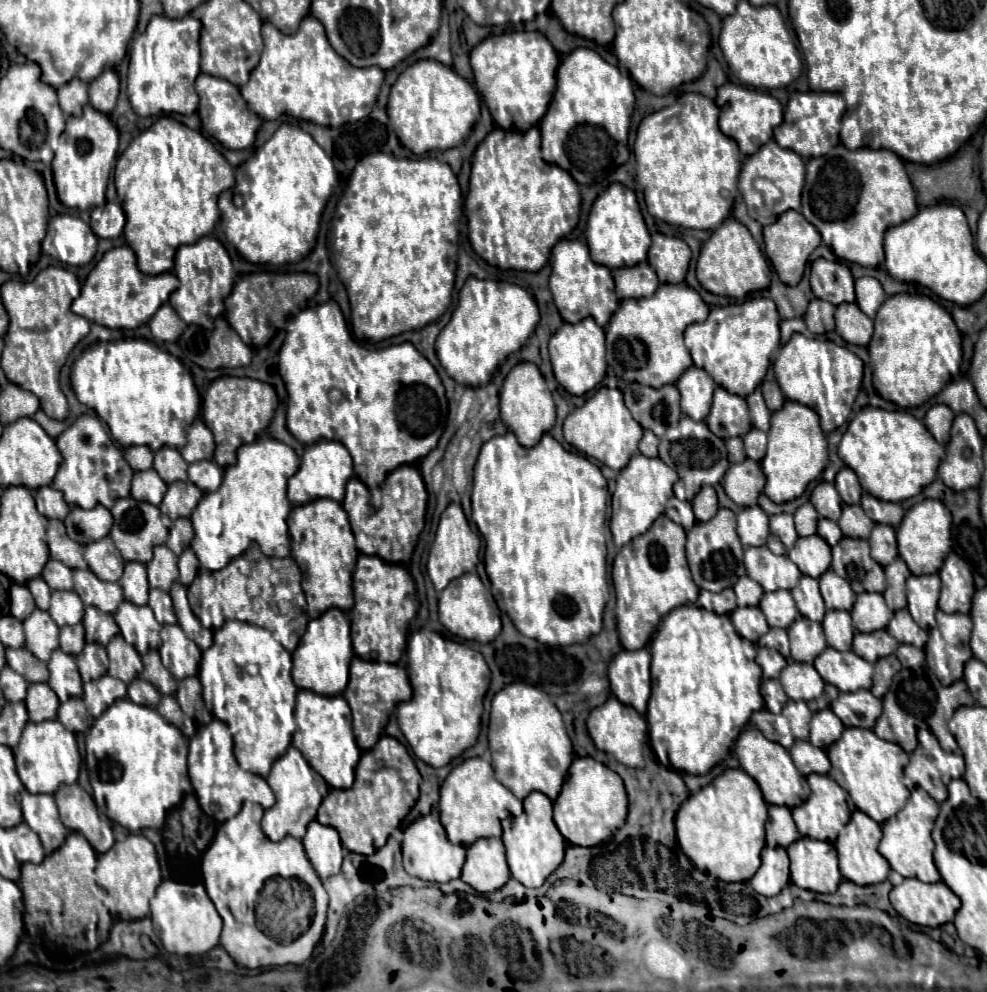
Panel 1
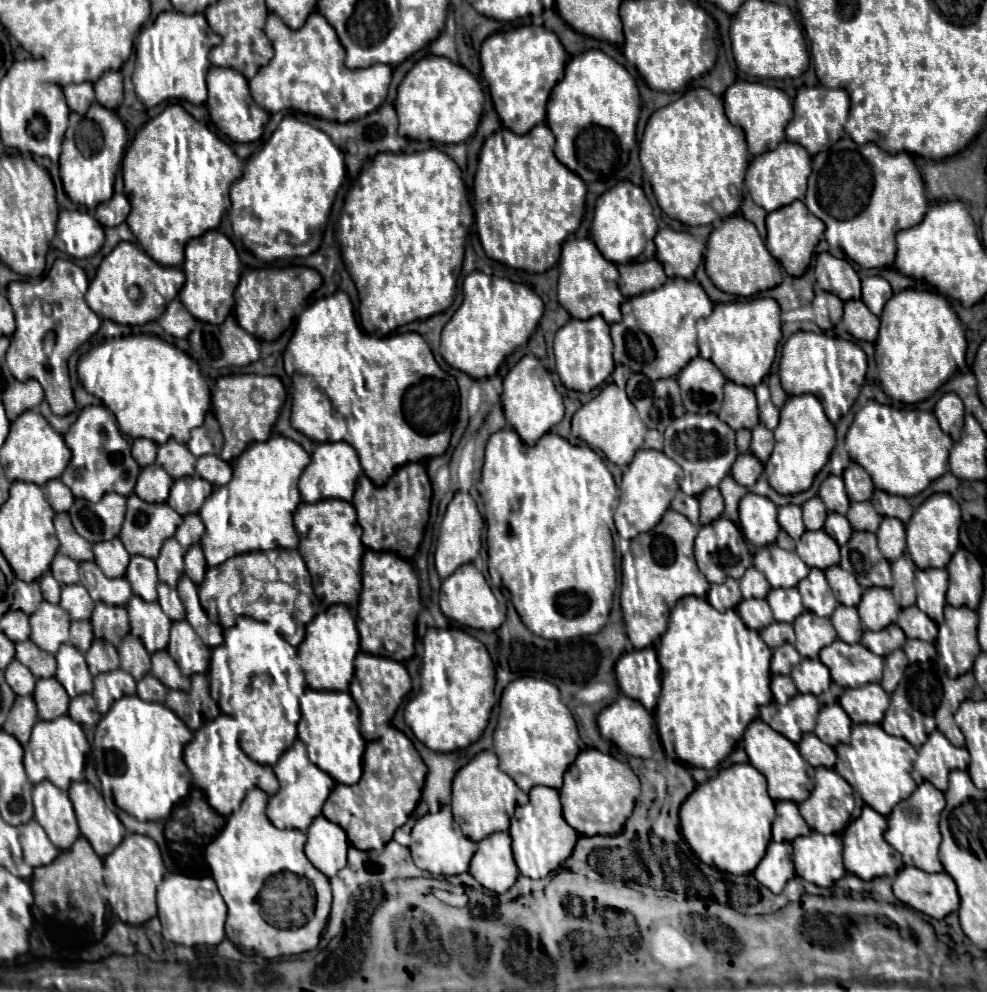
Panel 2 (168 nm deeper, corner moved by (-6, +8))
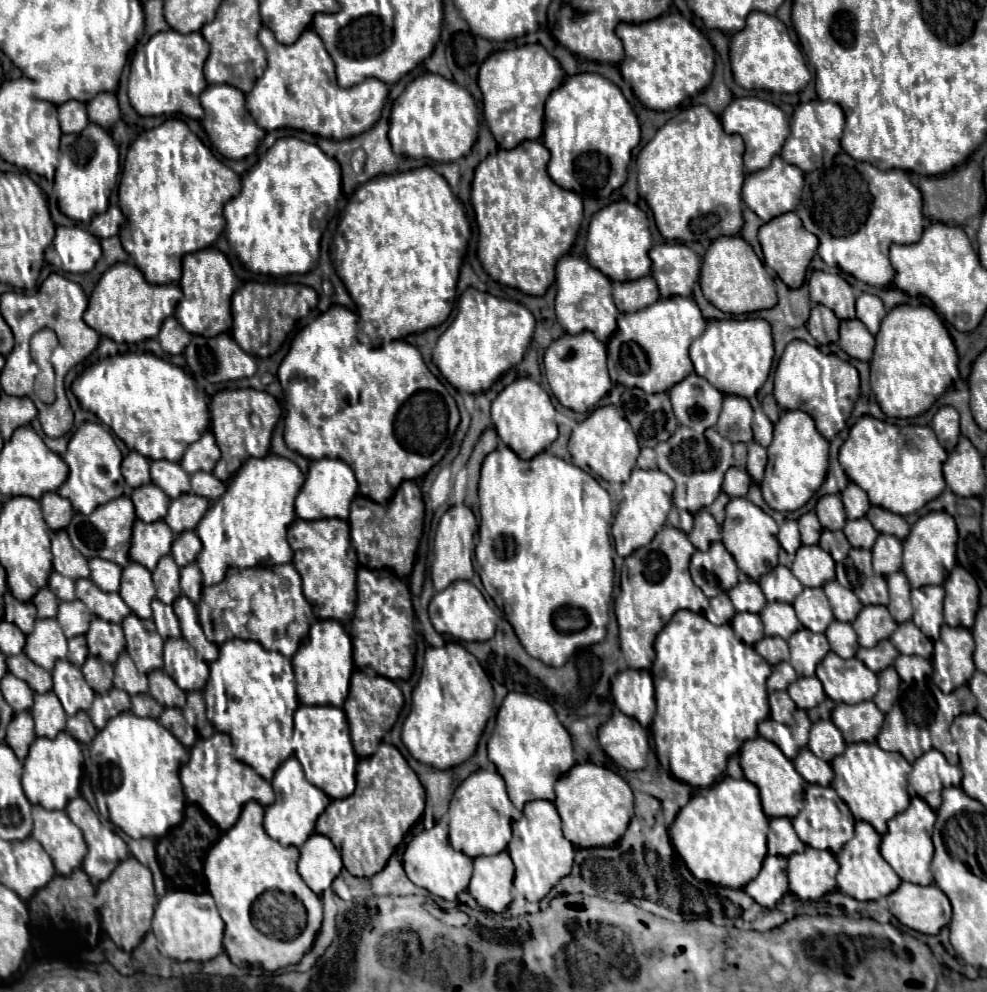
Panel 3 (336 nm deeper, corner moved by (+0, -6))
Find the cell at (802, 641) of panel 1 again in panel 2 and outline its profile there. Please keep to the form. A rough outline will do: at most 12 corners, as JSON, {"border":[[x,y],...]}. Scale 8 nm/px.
{"border":[[809,610],[797,616],[795,648],[817,660],[837,638],[831,620]]}

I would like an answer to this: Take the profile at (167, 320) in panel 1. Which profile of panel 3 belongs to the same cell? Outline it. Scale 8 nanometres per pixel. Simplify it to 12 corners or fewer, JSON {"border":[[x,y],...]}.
{"border":[[171,316],[163,322],[159,344],[167,354],[183,354],[191,334]]}

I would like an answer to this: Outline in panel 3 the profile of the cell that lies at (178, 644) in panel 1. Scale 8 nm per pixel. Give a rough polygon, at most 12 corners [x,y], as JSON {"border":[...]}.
{"border":[[183,638],[165,640],[163,670],[185,690],[203,690],[209,664]]}

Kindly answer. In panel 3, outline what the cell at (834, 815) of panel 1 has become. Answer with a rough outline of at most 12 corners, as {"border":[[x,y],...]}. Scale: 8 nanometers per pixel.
{"border":[[805,781],[793,822],[807,846],[837,854],[855,818],[833,788]]}

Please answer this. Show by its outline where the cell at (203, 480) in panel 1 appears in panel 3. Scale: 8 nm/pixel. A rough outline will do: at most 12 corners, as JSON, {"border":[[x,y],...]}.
{"border":[[209,472],[191,476],[193,494],[219,500],[227,490],[221,480]]}

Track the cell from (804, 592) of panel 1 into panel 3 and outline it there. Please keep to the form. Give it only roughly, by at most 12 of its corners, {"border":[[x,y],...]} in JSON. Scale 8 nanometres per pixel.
{"border":[[805,588],[793,606],[801,624],[825,632],[835,620],[823,588]]}

